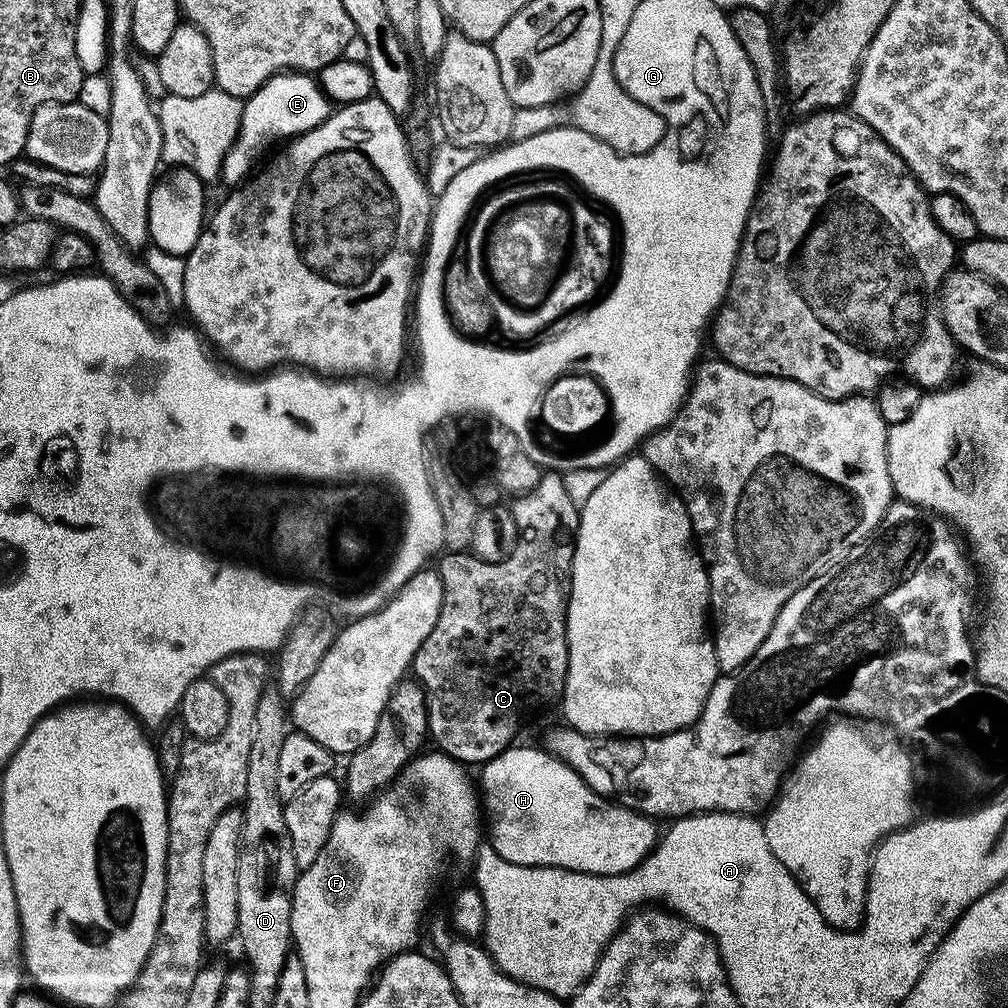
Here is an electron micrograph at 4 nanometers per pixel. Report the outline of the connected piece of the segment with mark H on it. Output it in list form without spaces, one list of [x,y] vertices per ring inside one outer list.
[[[509,746],[479,769],[478,788],[486,813],[486,836],[492,839],[492,852],[522,866],[550,866],[578,870],[599,876],[617,876],[634,870],[652,853],[658,839],[657,821],[643,816],[625,804],[599,796],[569,764],[563,764],[543,747]]]

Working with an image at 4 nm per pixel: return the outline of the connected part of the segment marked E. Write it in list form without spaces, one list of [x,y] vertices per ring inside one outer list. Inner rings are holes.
[[[288,70],[281,75],[272,76],[256,93],[244,100],[240,132],[230,150],[224,155],[219,179],[225,180],[228,186],[243,184],[257,167],[256,159],[271,144],[279,145],[291,140],[293,136],[301,136],[304,132],[314,130],[328,115],[330,101],[324,95],[324,89],[311,75]]]

